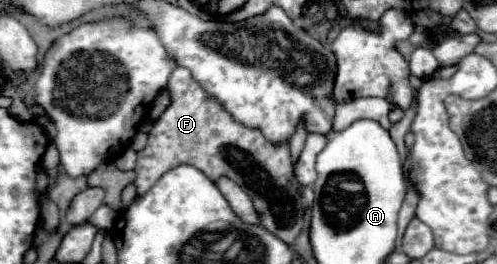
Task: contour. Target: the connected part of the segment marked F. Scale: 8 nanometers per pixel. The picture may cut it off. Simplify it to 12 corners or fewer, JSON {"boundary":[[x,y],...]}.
{"boundary":[[183,66],[137,154],[137,194],[179,164],[229,176],[293,244],[289,144],[233,120]]}

